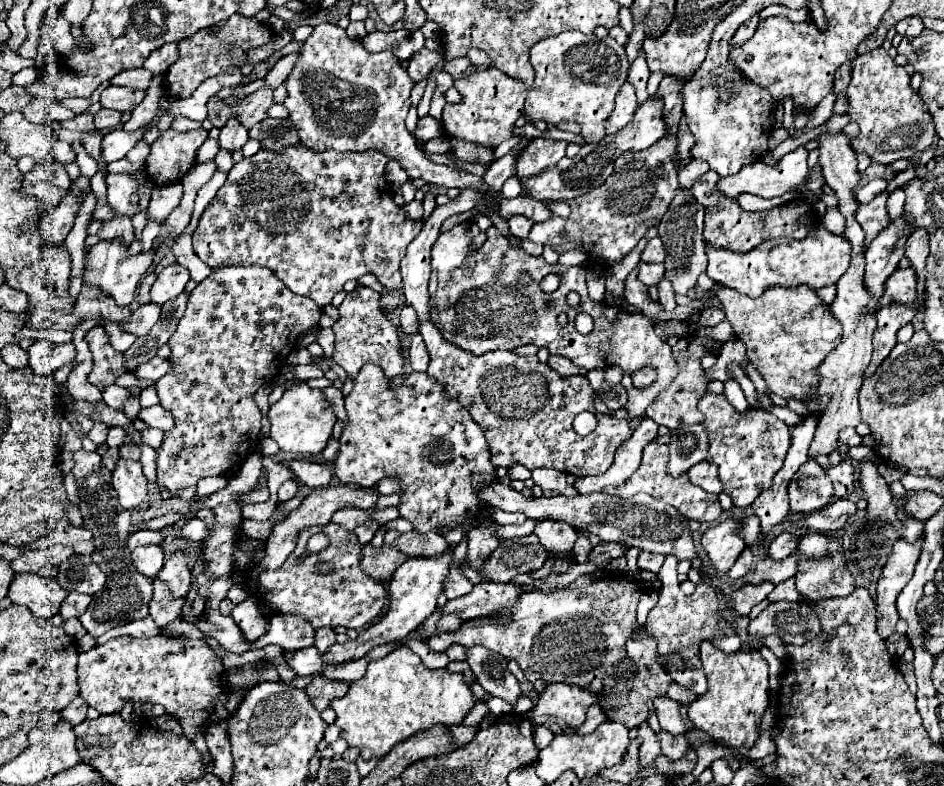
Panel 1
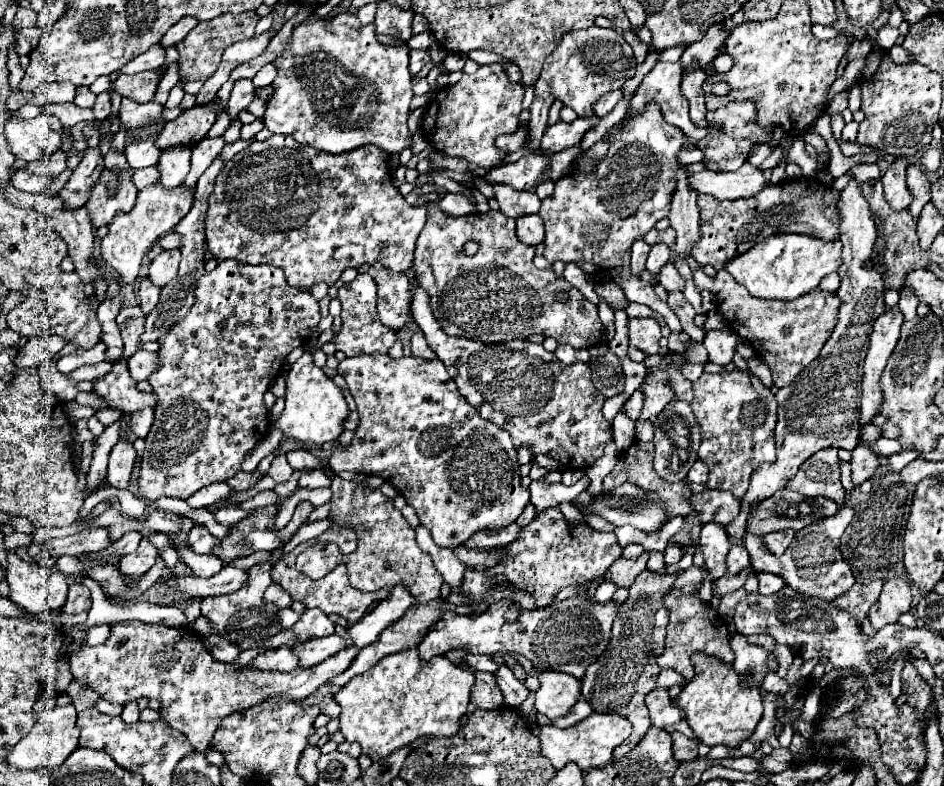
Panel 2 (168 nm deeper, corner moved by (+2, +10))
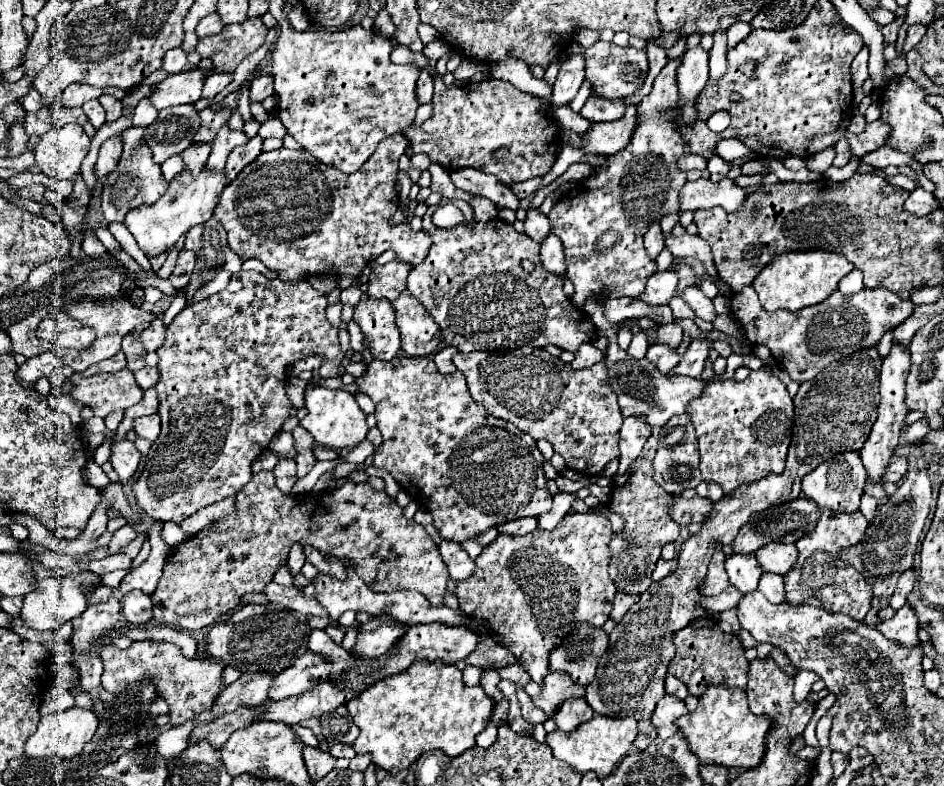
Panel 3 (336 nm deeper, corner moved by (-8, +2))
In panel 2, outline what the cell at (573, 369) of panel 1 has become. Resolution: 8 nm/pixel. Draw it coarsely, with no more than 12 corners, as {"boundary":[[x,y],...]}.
{"boundary":[[559,345],[555,357],[567,365],[589,361],[589,351]]}

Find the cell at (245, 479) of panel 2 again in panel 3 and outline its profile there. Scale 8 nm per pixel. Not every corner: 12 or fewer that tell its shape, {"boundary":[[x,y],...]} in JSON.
{"boundary":[[261,471],[179,543],[155,621],[199,631],[293,543],[443,605],[423,525],[369,483],[291,497]]}

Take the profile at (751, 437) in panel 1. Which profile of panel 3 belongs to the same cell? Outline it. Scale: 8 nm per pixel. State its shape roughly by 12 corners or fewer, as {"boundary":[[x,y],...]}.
{"boundary":[[769,369],[685,413],[701,479],[725,493],[783,473],[793,399]]}

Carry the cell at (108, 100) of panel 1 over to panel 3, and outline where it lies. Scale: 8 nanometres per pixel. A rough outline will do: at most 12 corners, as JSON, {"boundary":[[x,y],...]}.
{"boundary":[[207,73],[169,75],[149,101],[155,109],[197,103]]}

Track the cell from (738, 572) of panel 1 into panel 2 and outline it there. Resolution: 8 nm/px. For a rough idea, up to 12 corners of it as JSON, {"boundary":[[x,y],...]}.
{"boundary":[[733,545],[727,557],[727,569],[739,573],[749,565],[745,545]]}

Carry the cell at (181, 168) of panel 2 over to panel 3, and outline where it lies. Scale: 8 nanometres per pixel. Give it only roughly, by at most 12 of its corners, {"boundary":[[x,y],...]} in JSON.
{"boundary":[[193,143],[181,153],[187,169],[199,175],[211,145]]}

